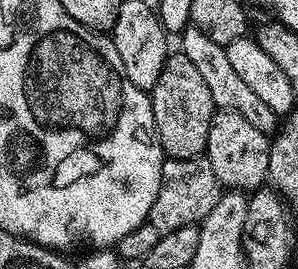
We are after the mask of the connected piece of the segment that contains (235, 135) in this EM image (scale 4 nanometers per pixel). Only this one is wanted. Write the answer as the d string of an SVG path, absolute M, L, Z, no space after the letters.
M224 111L215 120L215 125L207 128L205 160L210 164L220 185L227 190L259 190L268 183L269 154L272 141L268 133L257 130L236 112Z

